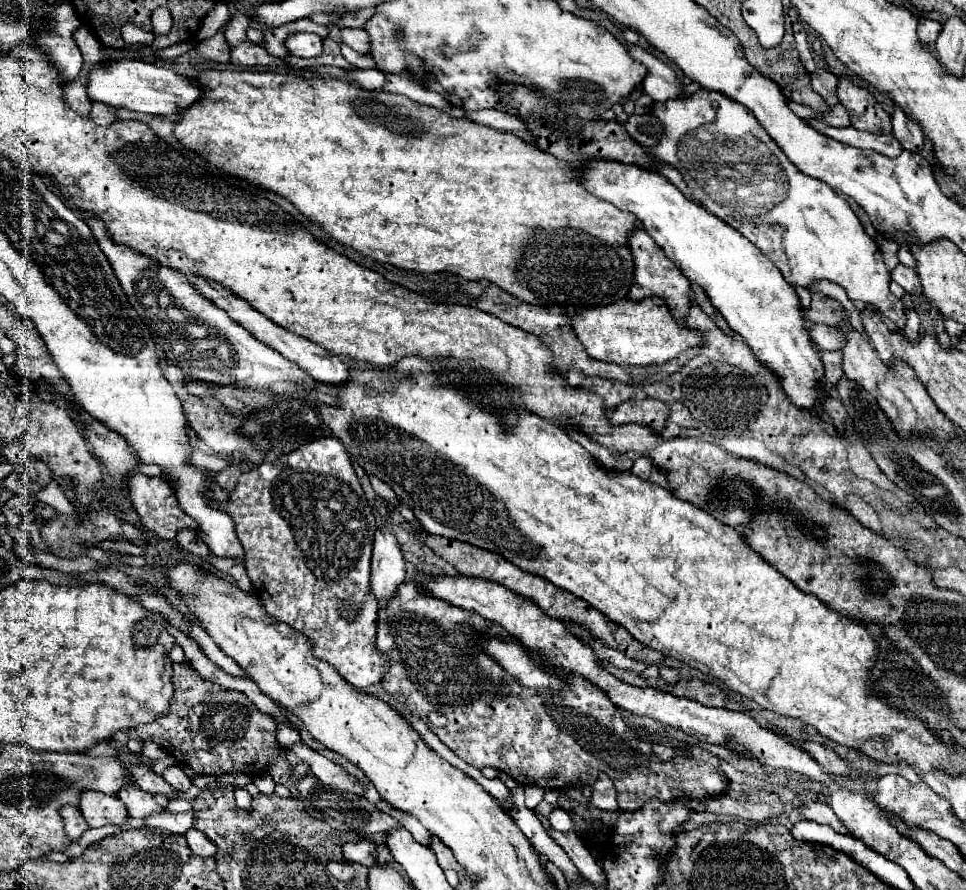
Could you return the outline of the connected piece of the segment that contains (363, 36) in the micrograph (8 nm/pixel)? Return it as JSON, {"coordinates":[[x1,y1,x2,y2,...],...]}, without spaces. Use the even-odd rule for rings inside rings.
{"coordinates":[[341,29,343,43,359,53,369,53,369,35,363,29]]}

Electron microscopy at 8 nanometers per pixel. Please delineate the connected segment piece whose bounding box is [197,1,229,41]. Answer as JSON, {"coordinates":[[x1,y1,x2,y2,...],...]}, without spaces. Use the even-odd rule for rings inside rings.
{"coordinates":[[217,1,213,5,213,9,207,13,207,17,205,17,205,21,203,21,203,25,201,25,199,33,197,33,197,39,205,41,205,39,213,37,227,21,229,21,229,9,227,9,227,5,223,1]]}

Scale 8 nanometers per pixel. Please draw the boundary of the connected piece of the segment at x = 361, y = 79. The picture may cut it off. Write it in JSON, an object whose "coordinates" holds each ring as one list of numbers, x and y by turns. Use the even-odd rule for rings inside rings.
{"coordinates":[[357,69,349,71,349,75,363,89,381,89,385,85,385,75,377,69]]}

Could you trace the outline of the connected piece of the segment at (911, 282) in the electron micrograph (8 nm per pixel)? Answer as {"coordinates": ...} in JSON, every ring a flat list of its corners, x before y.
{"coordinates":[[897,265,893,269,893,281,897,281,907,293,915,295,915,297,921,297,921,281,919,281,919,275,915,269,911,267,905,267,905,265]]}

